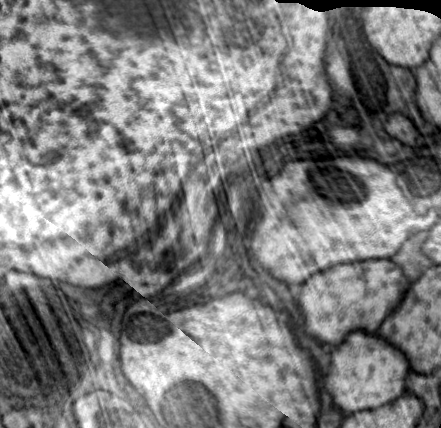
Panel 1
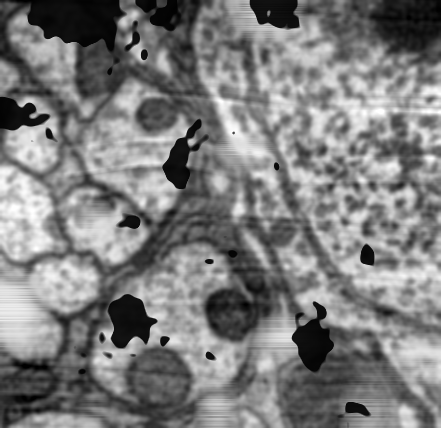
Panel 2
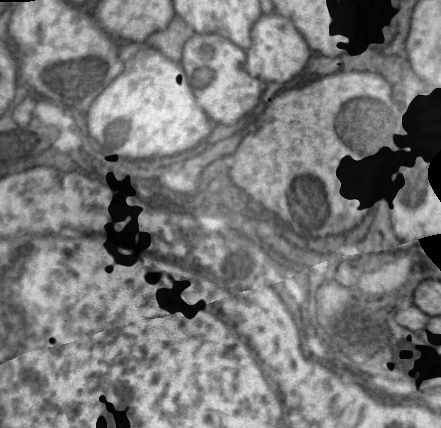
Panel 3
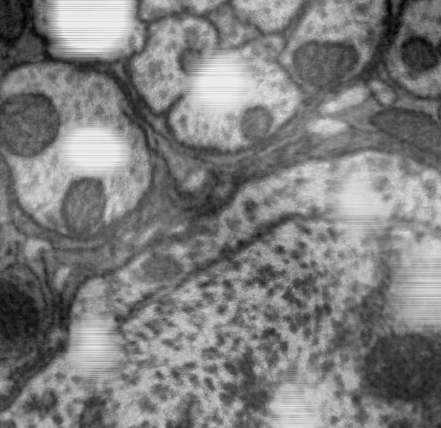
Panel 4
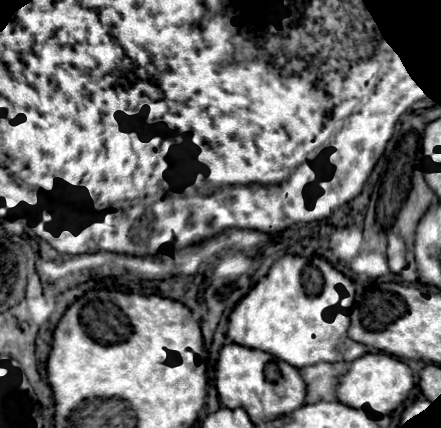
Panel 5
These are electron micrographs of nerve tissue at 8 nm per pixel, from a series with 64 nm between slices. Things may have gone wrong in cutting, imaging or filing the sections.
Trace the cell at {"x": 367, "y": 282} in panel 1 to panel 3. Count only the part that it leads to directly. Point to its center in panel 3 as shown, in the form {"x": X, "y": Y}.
{"x": 233, "y": 91}

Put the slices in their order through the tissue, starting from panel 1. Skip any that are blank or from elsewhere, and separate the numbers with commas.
1, 2, 5, 4, 3

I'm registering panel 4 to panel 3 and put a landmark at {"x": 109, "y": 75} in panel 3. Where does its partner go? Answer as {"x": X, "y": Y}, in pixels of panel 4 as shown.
{"x": 288, "y": 63}

